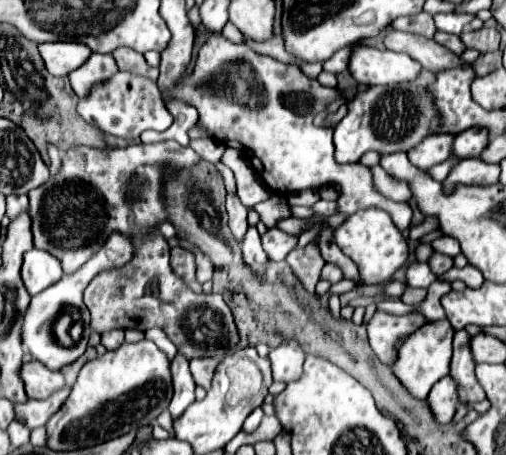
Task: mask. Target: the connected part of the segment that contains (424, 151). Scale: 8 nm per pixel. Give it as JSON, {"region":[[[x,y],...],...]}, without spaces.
{"region":[[[429,135],[423,139],[417,147],[413,147],[407,155],[409,161],[419,167],[419,169],[431,169],[433,165],[439,165],[451,157],[451,147],[453,147],[453,135]]]}

